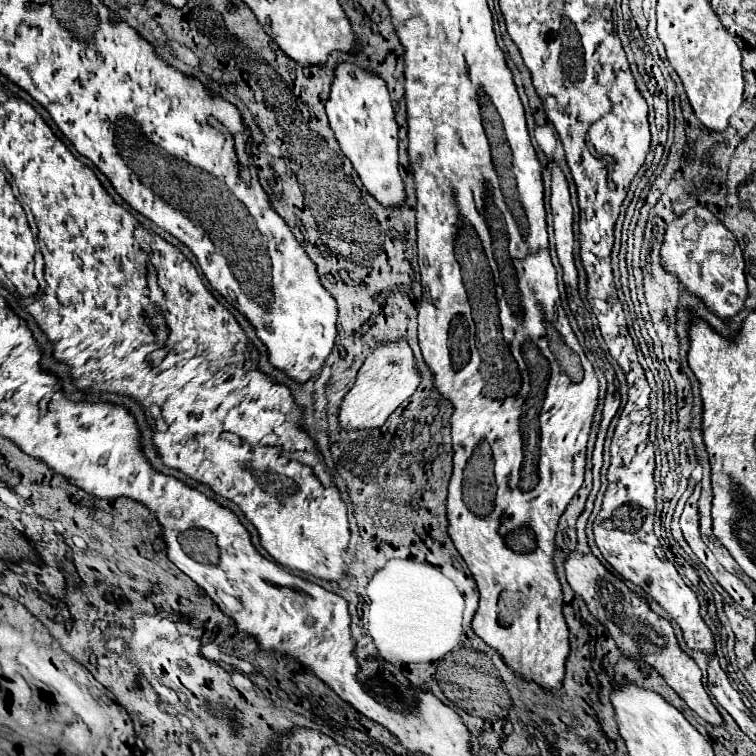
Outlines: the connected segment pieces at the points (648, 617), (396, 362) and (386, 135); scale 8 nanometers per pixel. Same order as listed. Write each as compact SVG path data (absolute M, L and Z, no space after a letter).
M604 408L602 410L602 422L600 422L600 432L598 432L598 440L596 440L596 446L594 446L594 454L592 454L592 462L594 462L594 486L592 486L592 492L588 496L588 502L586 502L586 508L584 512L580 514L578 522L576 522L576 534L578 534L578 546L572 554L566 556L564 560L564 572L566 572L566 580L568 584L572 586L572 590L582 596L582 600L586 602L590 614L600 622L604 624L608 630L610 630L610 636L616 640L618 648L622 650L624 656L632 658L632 660L644 660L646 664L650 664L664 680L666 684L688 704L688 708L692 708L702 720L706 720L708 724L712 726L724 726L724 720L720 716L720 712L716 710L716 706L712 704L712 700L708 698L704 686L702 686L702 674L700 674L700 668L696 666L696 662L680 650L678 646L678 640L676 640L676 634L670 626L668 620L656 616L650 606L646 604L644 598L640 598L634 590L630 590L622 578L618 578L614 572L606 570L598 558L590 552L588 544L586 544L586 534L584 534L584 528L586 528L586 522L588 522L588 516L592 512L592 504L594 504L594 498L598 494L598 488L600 488L600 468L602 468L602 446L604 446L604 438L606 438L606 430L608 430L608 424L610 420L614 418L618 408Z
M394 340L378 346L362 364L352 390L346 394L340 406L340 424L346 430L378 428L386 418L408 400L420 386L420 372L416 368L416 358L406 340Z
M338 62L334 68L330 98L326 102L326 114L342 152L350 158L364 186L380 204L398 206L406 194L398 174L398 124L394 120L390 90L384 78L356 64Z

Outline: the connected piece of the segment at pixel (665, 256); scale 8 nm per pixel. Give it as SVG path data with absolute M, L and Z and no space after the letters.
M704 206L686 210L680 218L666 226L660 248L660 264L672 274L684 290L700 298L718 318L728 320L736 316L748 298L748 284L744 276L744 256L736 236Z

